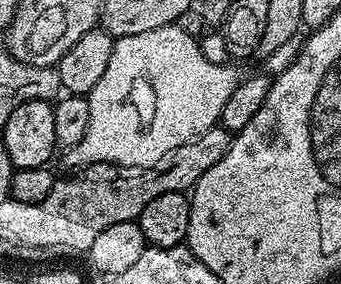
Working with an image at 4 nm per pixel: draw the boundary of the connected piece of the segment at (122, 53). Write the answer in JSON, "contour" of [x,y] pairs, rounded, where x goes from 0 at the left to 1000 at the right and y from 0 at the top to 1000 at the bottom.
{"contour":[[[516,81],[484,95],[457,95],[452,109],[413,109],[413,123],[367,123],[364,130],[337,134],[331,194],[320,194],[320,225],[308,236],[308,264],[296,264],[296,278],[284,289],[284,306],[273,306],[273,320],[252,331],[252,349],[261,363],[261,451],[249,458],[238,504],[226,504],[202,528],[202,553],[211,553],[220,567],[302,567],[290,574],[299,574],[305,585],[364,581],[402,599],[431,595],[440,581],[455,581],[460,560],[496,546],[496,532],[507,532],[507,518],[531,518],[531,504],[554,504],[554,489],[633,451],[648,405],[648,377],[660,377],[660,349],[672,349],[672,335],[683,335],[683,320],[707,282],[707,261],[686,243],[686,225],[639,229],[601,208],[587,148],[572,130],[569,137],[560,134],[531,92],[534,85]]]}

